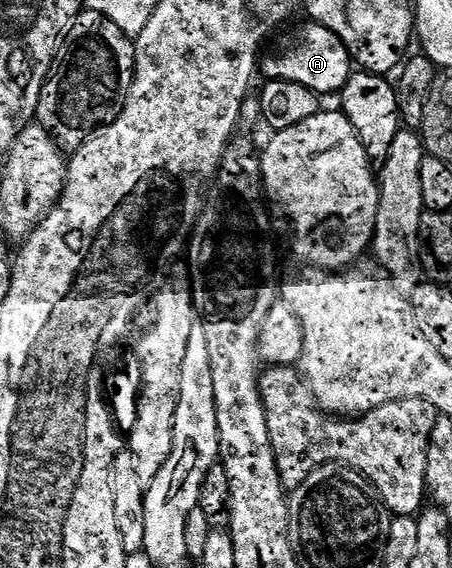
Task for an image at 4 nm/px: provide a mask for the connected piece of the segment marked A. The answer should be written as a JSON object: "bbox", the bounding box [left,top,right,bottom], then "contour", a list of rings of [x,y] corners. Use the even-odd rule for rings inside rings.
{"bbox":[261,23,353,95],"contour":[[[307,23],[307,26],[296,35],[291,49],[283,49],[280,53],[273,54],[264,65],[263,62],[261,65],[261,73],[264,73],[264,78],[278,79],[280,82],[290,83],[300,90],[310,91],[315,95],[320,95],[319,93],[338,94],[344,83],[351,77],[352,72],[353,62],[345,43],[341,43],[341,39],[337,39],[337,35],[333,35],[333,31],[314,23]]]}

